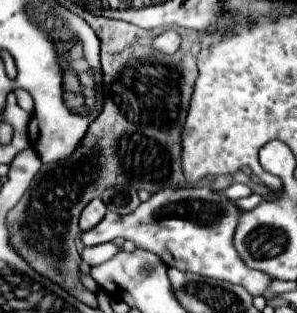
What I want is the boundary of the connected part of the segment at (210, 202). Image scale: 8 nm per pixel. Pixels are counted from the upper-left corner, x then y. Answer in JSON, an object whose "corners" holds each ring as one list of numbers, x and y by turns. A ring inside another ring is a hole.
{"corners":[[207,187,161,189,149,201,141,203,139,209,131,215,117,215,117,213,109,211,95,229,81,233,81,241,85,243,85,247,93,247,99,243,115,241,115,239,129,239,129,241,135,241,139,249,147,249,147,251,159,255,163,259,163,263,169,267,177,267,181,271,191,271,191,273,197,273,197,275,209,277,209,279,217,279,217,281,229,281,233,285,245,287,251,295,263,295,271,277,267,277,267,273,249,269,237,255,237,251,233,247,233,233,235,233,237,221,239,221,239,209,233,205,233,201,225,199,223,195,219,195]]}

